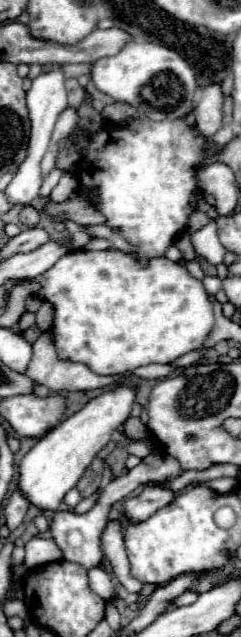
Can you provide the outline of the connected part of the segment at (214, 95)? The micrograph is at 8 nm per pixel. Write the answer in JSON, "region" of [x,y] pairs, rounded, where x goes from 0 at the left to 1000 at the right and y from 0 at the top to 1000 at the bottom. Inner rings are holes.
{"region":[[[867,133],[826,146],[826,162],[801,171],[809,177],[809,193],[817,203],[851,212],[851,215],[884,215],[909,203],[917,203],[917,165],[925,165],[925,149],[917,149],[917,137],[909,133]]]}

